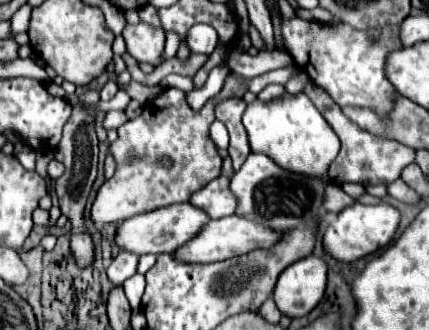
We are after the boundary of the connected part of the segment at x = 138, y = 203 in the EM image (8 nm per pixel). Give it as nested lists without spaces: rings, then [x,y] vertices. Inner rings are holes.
[[[234,51],[232,75],[228,75],[222,91],[210,99],[200,113],[194,113],[186,99],[184,91],[164,89],[152,103],[144,105],[144,111],[138,119],[124,123],[118,127],[118,141],[110,145],[110,153],[114,155],[118,169],[112,179],[108,179],[94,201],[90,219],[96,227],[104,223],[120,223],[122,219],[130,219],[130,215],[154,211],[158,207],[168,207],[174,203],[188,203],[192,193],[200,191],[212,179],[222,173],[222,157],[218,155],[214,143],[208,139],[208,127],[214,121],[214,101],[226,97],[242,97],[246,87],[234,79],[234,75],[242,75],[246,79],[258,77],[262,73],[290,67],[294,61],[284,51],[260,51],[256,57],[250,57],[246,51]],[[158,157],[170,157],[174,161],[172,169],[164,169],[156,165]]]

